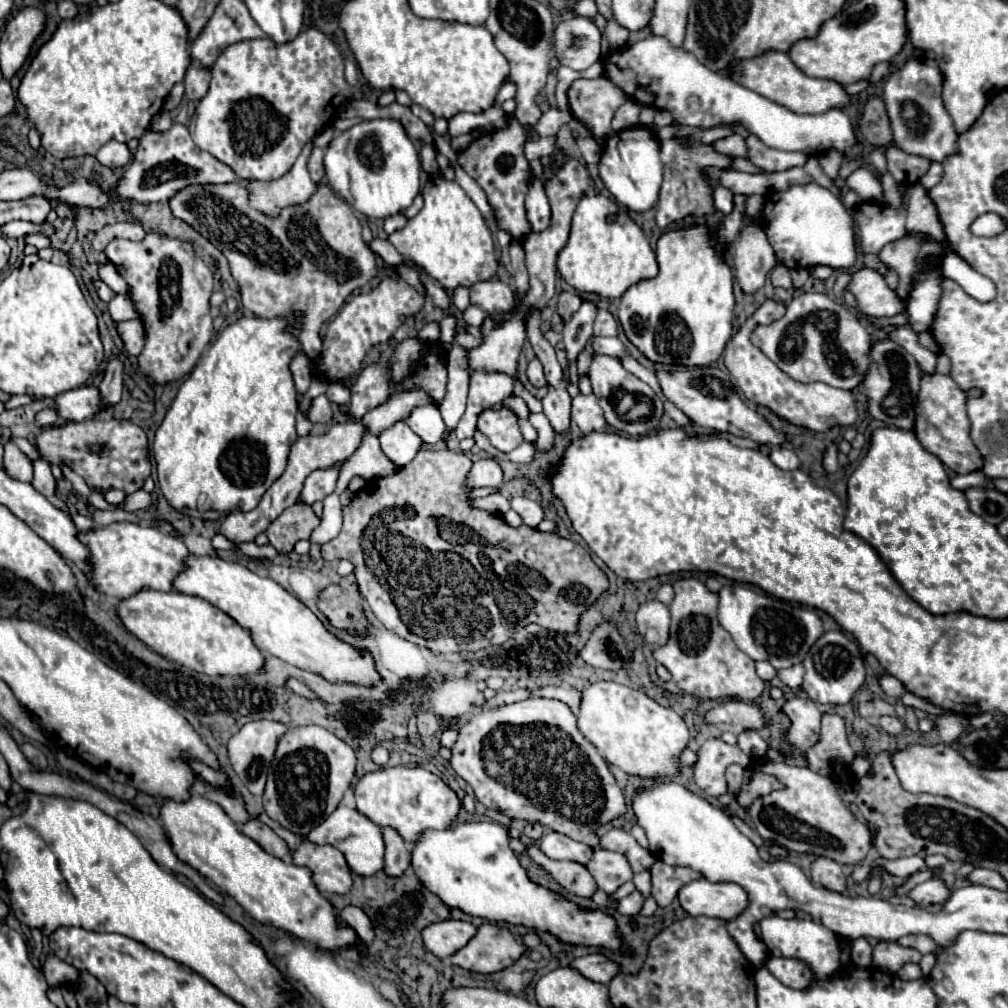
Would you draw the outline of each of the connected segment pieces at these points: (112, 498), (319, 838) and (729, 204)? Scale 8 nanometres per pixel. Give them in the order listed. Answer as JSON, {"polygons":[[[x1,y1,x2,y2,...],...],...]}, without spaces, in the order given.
{"polygons":[[[117,488,103,490,103,492,101,492,101,496,103,496,111,506,115,506,115,508,121,508,121,506,123,506,123,502,125,502,125,498,127,498,127,494,125,494,123,490,117,490]],[[337,806,335,812,325,820,321,822,319,826,315,826,307,836,305,840,313,842,313,844,329,844,329,846,335,846,341,850,341,854,345,856,347,860,347,866,353,874,357,876,373,876,375,872,379,872,383,868,383,834,381,834,381,828,377,824,373,824,367,816,359,814,357,810,353,808,347,808,347,806]],[[717,186,715,188,715,206,717,206,717,210,723,212,723,214,731,214,733,208,735,208,733,204,735,204,733,202,733,192,723,188,723,186]]]}

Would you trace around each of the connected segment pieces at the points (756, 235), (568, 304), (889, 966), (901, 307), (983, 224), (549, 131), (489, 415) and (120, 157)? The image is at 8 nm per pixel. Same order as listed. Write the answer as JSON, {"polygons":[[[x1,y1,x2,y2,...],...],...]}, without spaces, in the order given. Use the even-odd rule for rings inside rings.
{"polygons":[[[749,224,741,234,741,240,735,246,733,256,733,270,739,288,745,294,757,292,763,286,765,276,773,266,775,266,775,254,767,242,763,228]],[[561,292,561,296,559,296,559,314,561,314,563,322,567,322,571,318,571,314,575,310,579,310,579,306,581,306,581,298,577,294]],[[879,942,873,948,873,966,887,974,897,974,907,962,919,962,921,954,913,948,903,948,899,942]],[[867,266,851,274,847,290,855,296,859,310,873,318,897,316,905,312,909,304,907,298,899,298,899,294,887,286,883,274]],[[985,214,985,216,979,216,971,228,973,230,1005,230,1005,222,997,214]],[[551,108,551,110,547,110,541,116,541,120,533,126,533,129,540,138,555,136,559,132,559,128,569,124,569,122,571,122,571,114,569,112,563,112,559,108]],[[485,410,485,412,481,412,477,428,501,452,511,452,523,442,523,436,521,436,519,426,517,426,517,416,509,410,501,410,501,412]],[[107,142,99,148,99,152,95,154,95,158,99,160,99,164,109,166,109,168,123,168,129,160,131,160,131,152,125,144,121,142]]]}

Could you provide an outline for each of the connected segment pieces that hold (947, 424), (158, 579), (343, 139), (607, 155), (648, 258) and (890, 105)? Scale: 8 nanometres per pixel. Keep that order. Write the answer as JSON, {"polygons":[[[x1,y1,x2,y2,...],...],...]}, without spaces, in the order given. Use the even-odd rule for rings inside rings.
{"polygons":[[[939,372,923,374,913,432,917,434,921,446,927,452,935,454,949,470,957,474,969,474,983,468,983,456,969,436,971,424,969,424,965,404,967,404,967,392,961,390,951,376,945,376]],[[113,522,109,526,91,528,79,532,77,538,89,548,89,584,97,592,117,598,129,598,141,588,169,592,175,574,183,570,183,560,189,554,181,538,175,538,173,534,155,526,141,526,131,522]],[[367,120,345,130,327,146,323,164,335,194,367,218,401,214,419,194,421,160,403,126,395,120]],[[647,126,621,130,607,138,599,160,599,176,605,188,617,198,619,204,633,212,645,212,655,206,659,186,663,180,663,162,659,158,659,140]],[[599,194,581,198,573,214,569,242,559,252,557,270,577,292,591,292,603,298,621,298,629,286,659,274,655,252,643,230,623,206]],[[913,58,907,60,903,68,889,74,883,88,883,100,891,118,895,146,907,150,909,154,919,154,937,162,943,162,947,154,953,154,957,142,951,116,941,102,941,80,941,70,935,60]]]}

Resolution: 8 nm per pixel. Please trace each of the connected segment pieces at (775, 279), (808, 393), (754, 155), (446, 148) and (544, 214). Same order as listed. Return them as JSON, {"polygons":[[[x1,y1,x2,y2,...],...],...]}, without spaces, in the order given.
{"polygons":[[[779,264,779,266,773,270,773,274,771,274,771,282,773,282,775,288,777,288,777,286,781,286,781,288,791,288,789,268,783,266,783,264]],[[767,300,765,304,759,306,759,310,741,326,741,330,727,342,725,352,723,352,723,362,729,374,735,378,739,390,747,396,747,400,767,406,777,416,789,420,792,424,801,424,809,430,815,432,827,432,833,426,851,426,857,420,857,408,855,408,855,398,849,390,839,390,827,384,801,384,795,382,793,378,787,378,753,342,751,342,751,332,759,324,773,324,775,320,781,320,785,314,785,304]],[[755,136,747,138,747,150,749,150,751,164,755,164,767,172,781,172,781,170,789,170,795,166,805,166,805,162,809,158,803,152,779,152,779,150,767,148]],[[429,126,429,132,431,132,434,138,437,151,443,154,444,156,446,156,449,159,451,164,457,165,458,154,455,150,453,150,453,148,450,145,450,142,446,141,443,137,439,136,435,132,433,126]],[[535,176,529,184,525,208,527,208,527,218,531,222,533,232,541,232,549,226,551,208,549,208,549,200,547,200,547,194,545,194,545,184,539,176]]]}

